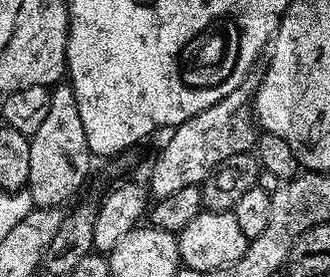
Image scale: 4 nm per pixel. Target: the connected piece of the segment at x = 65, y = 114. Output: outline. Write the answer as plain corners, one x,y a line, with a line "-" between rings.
61,82
51,89
50,114
46,114
42,126
30,138
30,178
27,192
32,195
32,202
38,208
55,208
64,206
64,203
79,190
92,168
94,157
86,142
86,130
80,117
80,107
71,83

